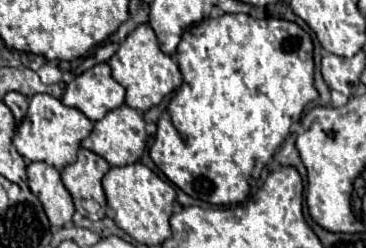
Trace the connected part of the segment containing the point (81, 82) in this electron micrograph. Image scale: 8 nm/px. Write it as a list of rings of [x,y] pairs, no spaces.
[[[99,63],[67,83],[63,99],[67,107],[79,109],[93,123],[125,101],[125,89],[111,77],[111,67]]]

